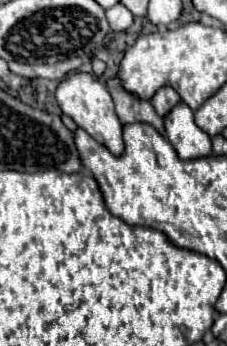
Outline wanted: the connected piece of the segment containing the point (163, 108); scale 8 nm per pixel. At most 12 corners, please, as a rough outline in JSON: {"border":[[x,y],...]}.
{"border":[[169,86],[151,98],[159,116],[167,116],[181,102]]}

